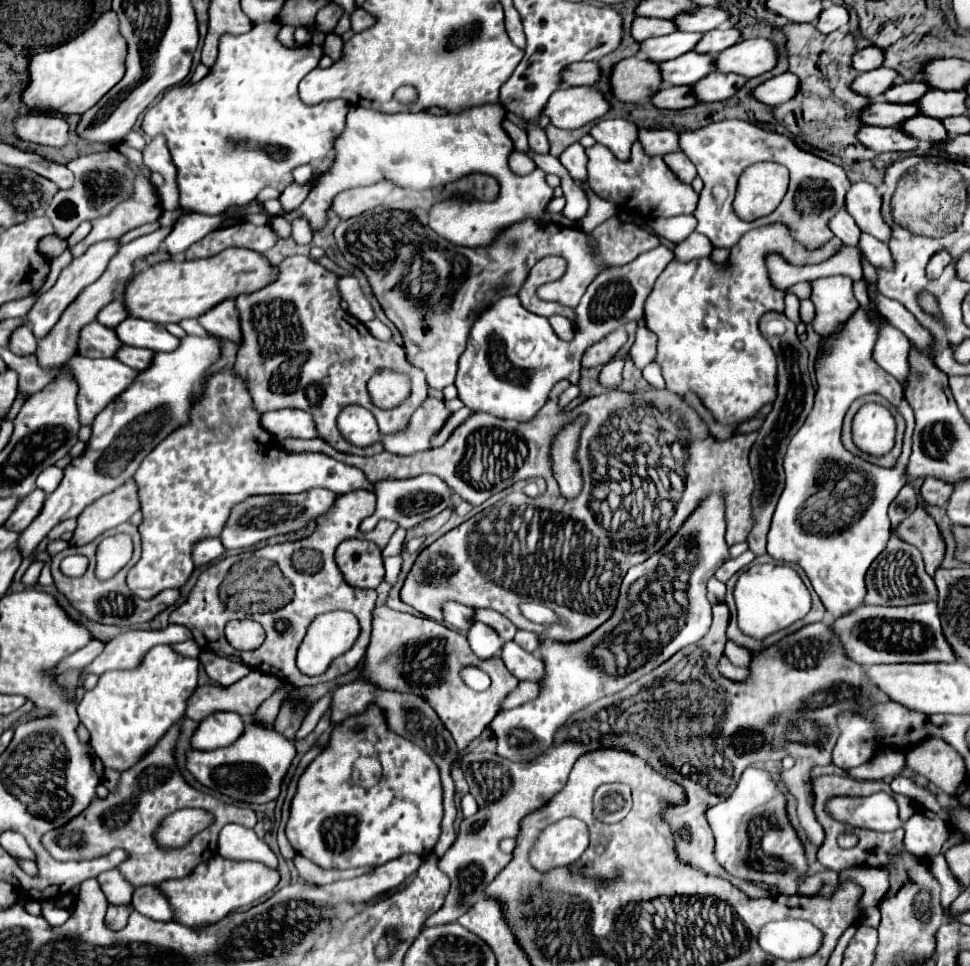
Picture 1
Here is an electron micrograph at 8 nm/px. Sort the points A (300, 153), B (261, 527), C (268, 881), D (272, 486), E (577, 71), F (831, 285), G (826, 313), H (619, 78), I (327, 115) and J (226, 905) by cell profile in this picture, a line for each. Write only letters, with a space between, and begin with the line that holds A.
A I
B
C J
D
E
F G
H

